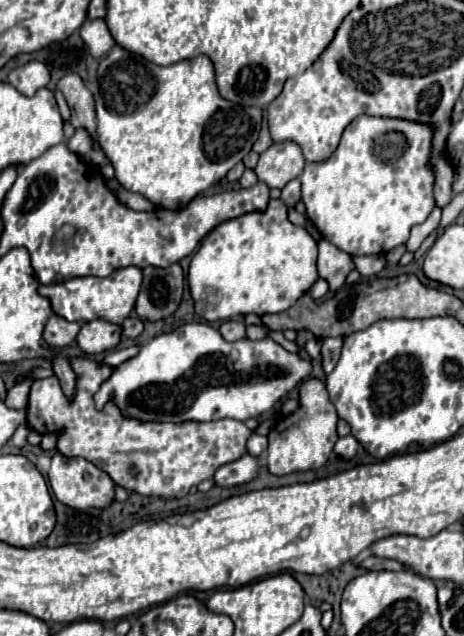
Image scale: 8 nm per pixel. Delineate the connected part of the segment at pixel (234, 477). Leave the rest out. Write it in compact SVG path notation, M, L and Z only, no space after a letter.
M247 454L239 460L235 460L235 464L225 464L223 468L219 468L215 472L213 480L215 480L215 486L229 488L229 486L251 482L257 476L257 472L259 472L259 458Z

